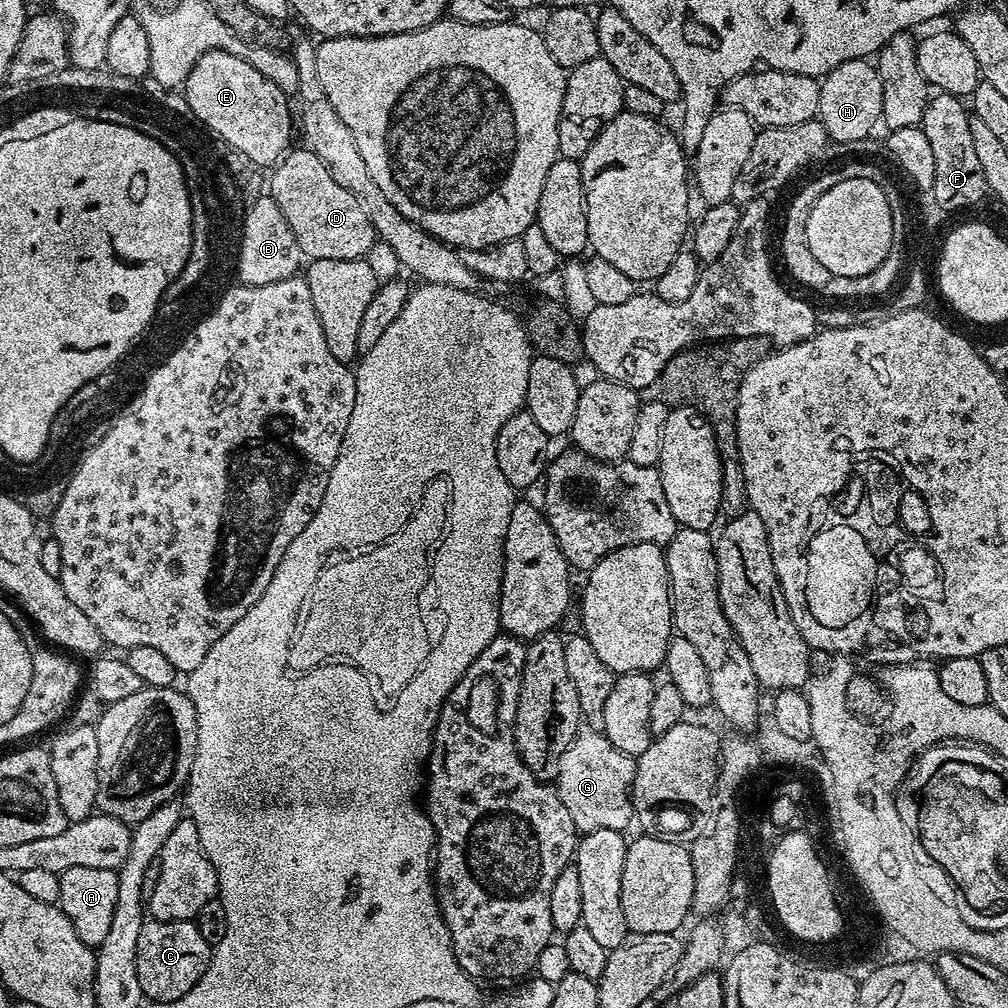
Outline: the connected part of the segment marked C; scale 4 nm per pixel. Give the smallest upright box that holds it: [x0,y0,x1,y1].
[138,919,213,1002]

